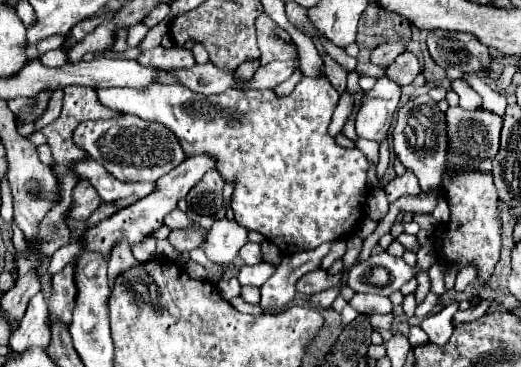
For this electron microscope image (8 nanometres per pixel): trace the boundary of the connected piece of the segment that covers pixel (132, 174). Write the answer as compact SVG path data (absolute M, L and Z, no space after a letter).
M121 116L111 122L85 122L75 130L75 138L79 146L89 150L89 156L105 166L109 174L113 174L121 182L155 182L177 164L185 160L185 154L177 142L177 138L165 130L165 126L155 122L145 122L137 116Z

